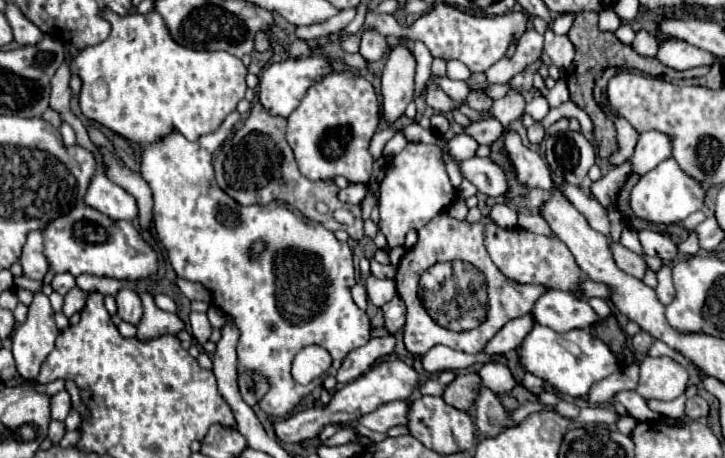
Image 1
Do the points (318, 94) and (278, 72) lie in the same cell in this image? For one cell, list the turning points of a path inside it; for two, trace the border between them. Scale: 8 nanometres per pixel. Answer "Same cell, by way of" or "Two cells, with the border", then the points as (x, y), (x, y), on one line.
Two cells, with the border (286, 118), (289, 118), (289, 115), (297, 109), (305, 93), (317, 81), (320, 81), (323, 77), (330, 75), (334, 71)

